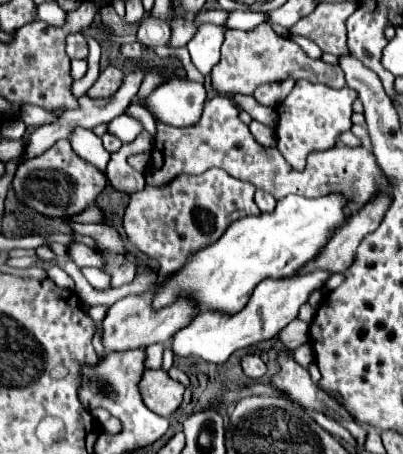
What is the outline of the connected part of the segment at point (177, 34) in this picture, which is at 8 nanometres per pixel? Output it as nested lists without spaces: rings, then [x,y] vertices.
[[[171,19],[169,25],[171,25],[169,47],[173,47],[173,49],[185,47],[197,33],[197,25],[193,25],[193,21],[187,21],[187,19]]]

